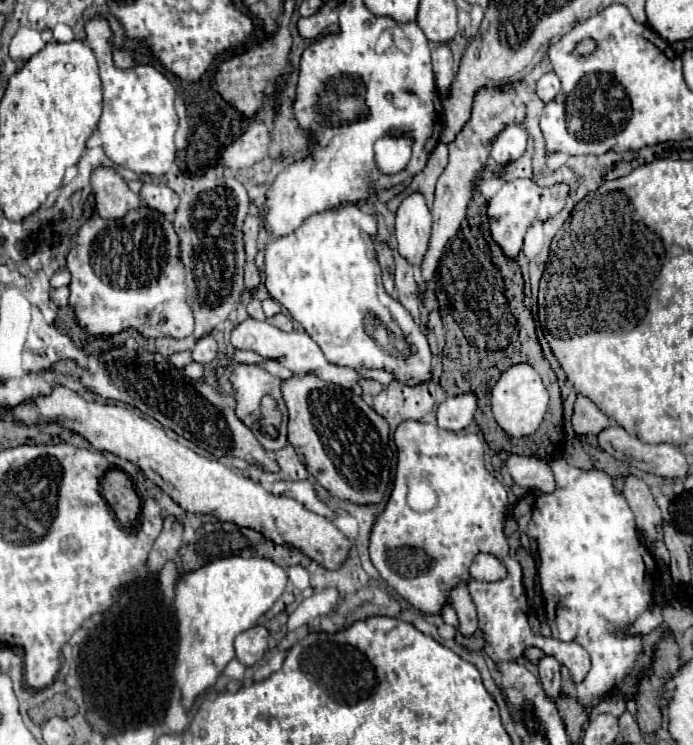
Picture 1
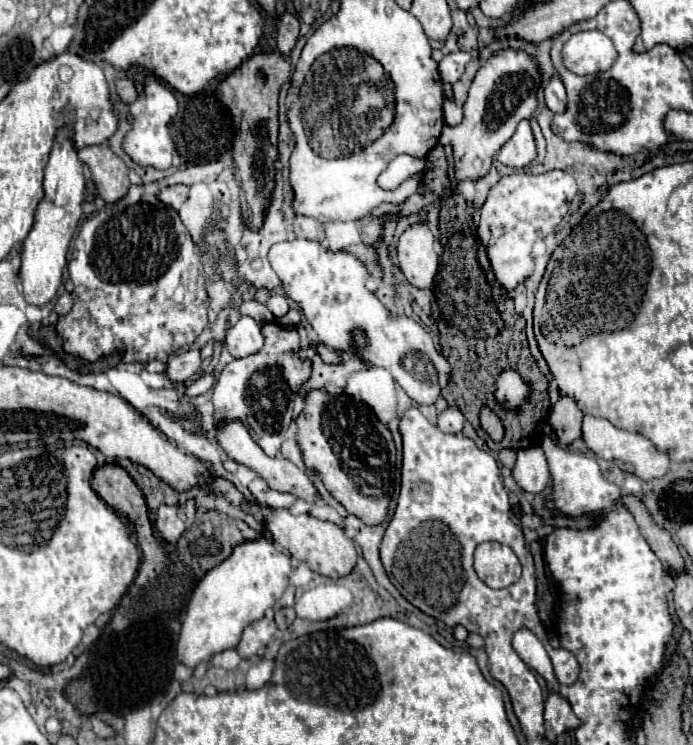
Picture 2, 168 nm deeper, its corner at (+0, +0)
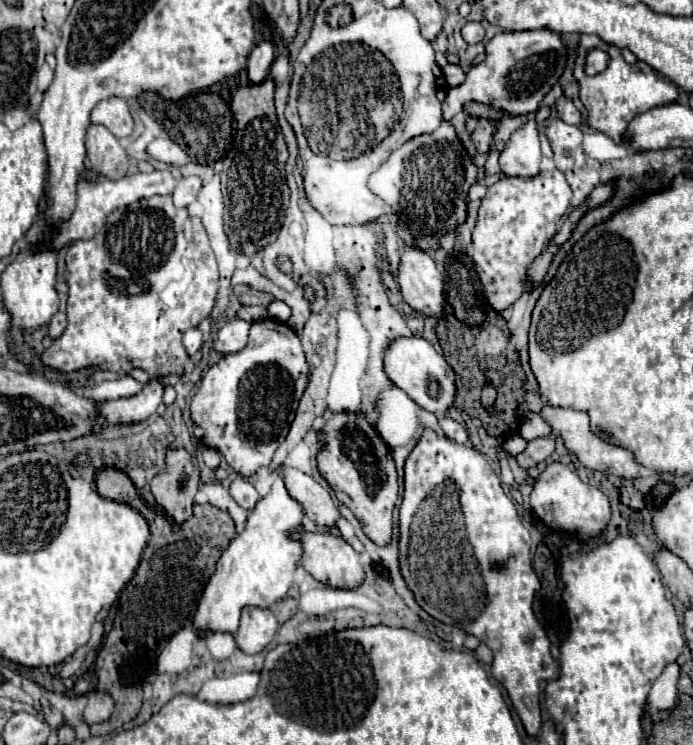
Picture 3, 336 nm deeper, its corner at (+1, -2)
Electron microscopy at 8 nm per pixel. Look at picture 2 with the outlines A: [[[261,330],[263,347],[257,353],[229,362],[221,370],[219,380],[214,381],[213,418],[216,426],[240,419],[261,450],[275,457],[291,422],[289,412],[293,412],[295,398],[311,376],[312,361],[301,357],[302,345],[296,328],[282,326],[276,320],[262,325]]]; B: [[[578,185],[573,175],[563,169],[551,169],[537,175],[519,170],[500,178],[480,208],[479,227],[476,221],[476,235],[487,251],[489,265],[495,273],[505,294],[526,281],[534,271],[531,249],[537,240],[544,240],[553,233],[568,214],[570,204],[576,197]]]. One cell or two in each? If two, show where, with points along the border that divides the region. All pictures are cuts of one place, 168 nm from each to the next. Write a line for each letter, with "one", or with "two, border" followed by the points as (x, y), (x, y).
A: one
B: one

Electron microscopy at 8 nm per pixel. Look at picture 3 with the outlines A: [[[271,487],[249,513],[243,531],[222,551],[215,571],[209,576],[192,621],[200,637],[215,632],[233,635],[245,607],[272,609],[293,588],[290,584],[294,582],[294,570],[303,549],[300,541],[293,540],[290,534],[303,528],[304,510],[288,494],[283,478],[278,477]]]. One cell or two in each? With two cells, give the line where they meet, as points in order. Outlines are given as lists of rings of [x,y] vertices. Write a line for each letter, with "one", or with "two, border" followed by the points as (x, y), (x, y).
A: one

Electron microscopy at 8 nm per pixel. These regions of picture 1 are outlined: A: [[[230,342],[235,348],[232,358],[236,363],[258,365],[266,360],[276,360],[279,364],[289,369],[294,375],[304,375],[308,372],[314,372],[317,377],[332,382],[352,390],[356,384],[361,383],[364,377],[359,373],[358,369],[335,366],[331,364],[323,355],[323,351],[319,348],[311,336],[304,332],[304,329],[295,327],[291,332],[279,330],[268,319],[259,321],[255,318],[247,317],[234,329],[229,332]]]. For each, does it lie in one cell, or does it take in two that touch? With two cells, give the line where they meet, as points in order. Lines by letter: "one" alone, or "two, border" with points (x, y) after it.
A: two, border (235, 349), (255, 351), (267, 359)

